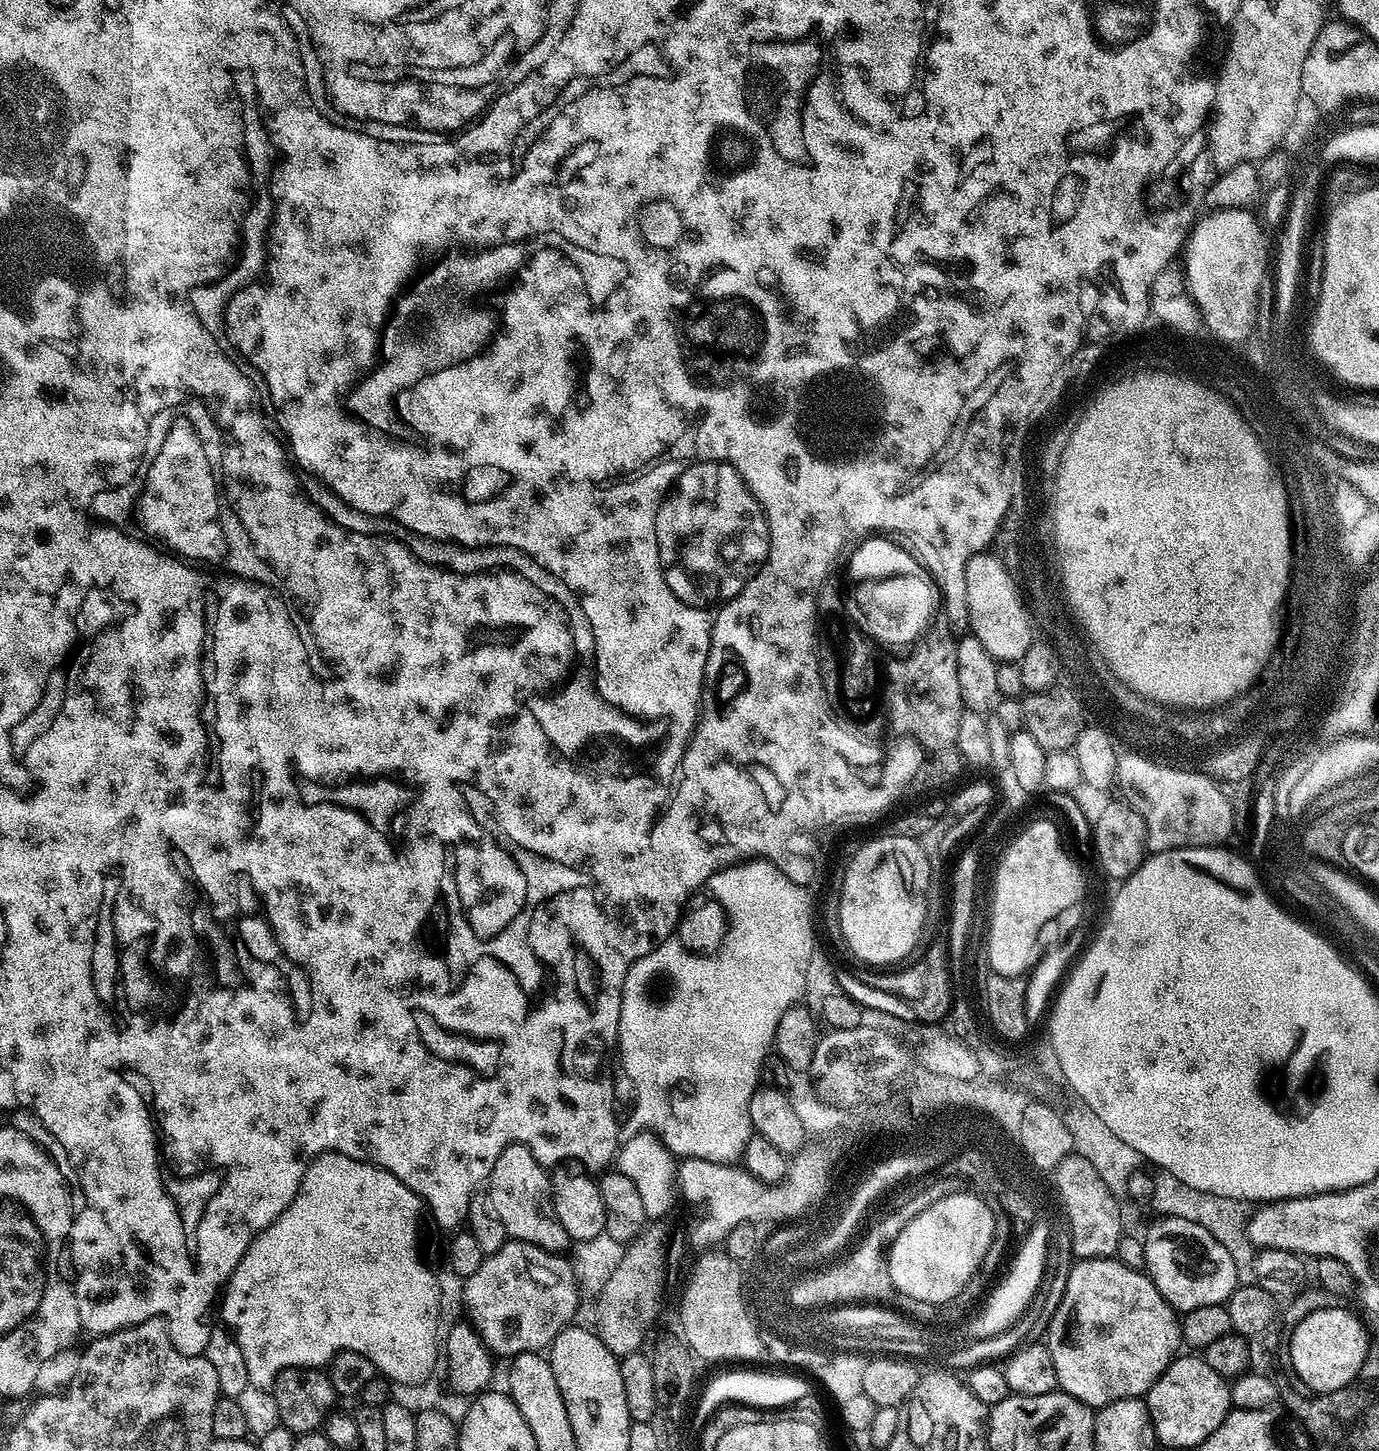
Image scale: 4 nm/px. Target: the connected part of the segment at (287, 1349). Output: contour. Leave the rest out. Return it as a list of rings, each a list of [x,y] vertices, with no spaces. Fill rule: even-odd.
[[[324,1152],[308,1165],[306,1174],[302,1174],[298,1194],[294,1194],[294,1202],[290,1202],[290,1206],[278,1214],[276,1221],[266,1226],[266,1230],[256,1233],[242,1254],[234,1274],[230,1274],[228,1283],[224,1285],[222,1299],[218,1304],[218,1312],[220,1308],[224,1315],[223,1323],[238,1342],[238,1350],[242,1350],[251,1387],[271,1389],[283,1368],[320,1368],[327,1365],[337,1352],[357,1352],[370,1358],[377,1373],[392,1384],[420,1384],[431,1377],[436,1360],[438,1364],[436,1319],[440,1316],[440,1288],[436,1285],[435,1274],[420,1261],[420,1244],[416,1241],[416,1234],[420,1230],[420,1208],[422,1212],[420,1197],[415,1196],[401,1180],[364,1160],[355,1160],[341,1152]]]

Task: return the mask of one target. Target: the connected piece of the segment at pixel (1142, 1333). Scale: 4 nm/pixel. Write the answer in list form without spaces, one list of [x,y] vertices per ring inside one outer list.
[[[1107,1256],[1076,1260],[1068,1275],[1062,1302],[1046,1333],[1054,1368],[1058,1370],[1059,1391],[1069,1392],[1093,1410],[1122,1398],[1143,1397],[1181,1351],[1180,1322],[1176,1309],[1162,1298],[1147,1271],[1131,1268],[1121,1260]]]

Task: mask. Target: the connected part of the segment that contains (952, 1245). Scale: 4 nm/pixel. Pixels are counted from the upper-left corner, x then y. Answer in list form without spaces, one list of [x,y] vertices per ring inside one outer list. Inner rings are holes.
[[[963,1190],[935,1202],[934,1206],[914,1218],[887,1249],[890,1278],[902,1294],[917,1300],[918,1294],[914,1292],[916,1280],[930,1272],[938,1278],[938,1290],[940,1286],[946,1288],[946,1299],[955,1300],[969,1287],[968,1279],[976,1271],[981,1271],[996,1229],[996,1212],[983,1195],[971,1196],[968,1192]]]

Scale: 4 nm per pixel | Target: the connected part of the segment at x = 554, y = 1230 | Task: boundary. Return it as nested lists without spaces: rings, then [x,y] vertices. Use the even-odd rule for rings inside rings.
[[[525,1144],[506,1146],[506,1150],[498,1154],[498,1162],[494,1162],[494,1170],[486,1181],[490,1202],[494,1202],[494,1211],[502,1218],[502,1226],[506,1226],[511,1239],[564,1254],[569,1251],[570,1241],[562,1222],[558,1222],[558,1214],[554,1214],[551,1190],[552,1182],[545,1165],[536,1161]]]

